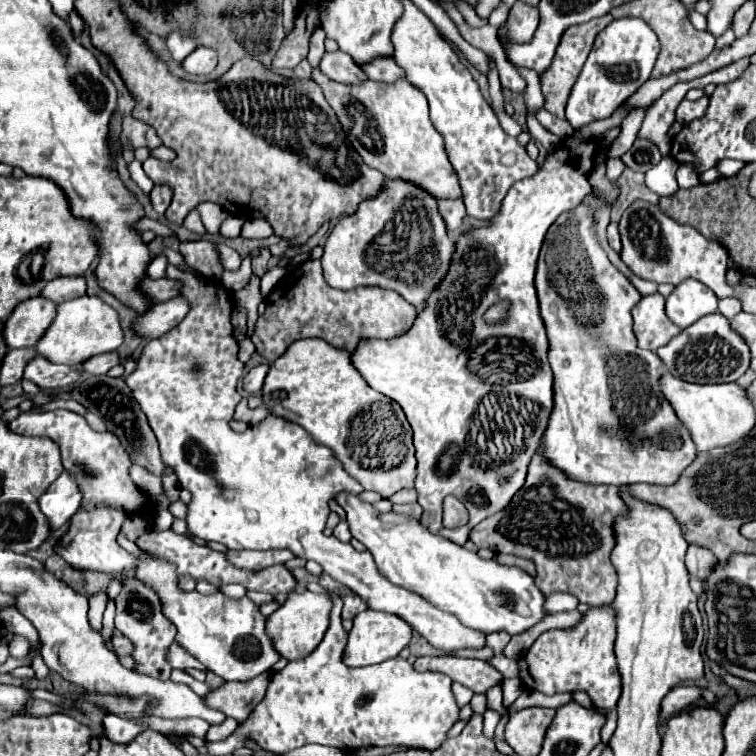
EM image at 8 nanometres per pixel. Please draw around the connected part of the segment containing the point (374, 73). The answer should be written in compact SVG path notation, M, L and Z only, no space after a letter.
M378 58L378 62L370 62L370 66L362 66L366 76L374 82L394 84L396 80L404 78L404 68L400 68L394 58Z

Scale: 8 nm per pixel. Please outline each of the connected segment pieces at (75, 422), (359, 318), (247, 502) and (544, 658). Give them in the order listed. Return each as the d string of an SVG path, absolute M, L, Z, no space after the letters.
M48 410L48 412L24 412L16 420L8 422L8 428L16 434L24 436L44 436L58 444L62 452L64 468L74 474L80 482L80 490L84 494L82 504L86 510L92 510L94 504L106 502L108 506L122 508L126 512L144 512L154 514L154 504L150 498L136 488L136 484L128 476L128 468L132 466L128 454L122 450L118 438L110 432L96 432L88 426L84 416L74 414L70 410Z
M306 260L290 274L286 274L276 288L268 294L266 312L260 314L252 342L256 352L268 362L274 362L286 352L286 348L300 338L324 338L336 348L354 352L366 338L394 338L408 332L418 316L418 310L410 306L400 294L384 288L356 288L350 292L334 290L326 284L318 262Z
M168 266L166 276L182 278L182 282L186 282L186 286L182 286L182 296L190 298L190 314L174 330L170 330L170 334L152 340L144 348L138 368L126 378L126 384L132 390L132 396L140 404L142 412L148 416L148 422L160 444L162 460L172 468L180 486L192 492L186 514L186 536L206 542L222 542L230 550L288 548L304 560L318 562L326 574L330 574L334 580L346 584L354 594L358 594L370 610L390 612L406 620L434 648L444 652L454 652L462 648L484 648L486 634L464 626L454 614L432 606L422 596L406 588L394 586L378 572L374 558L368 550L358 552L350 544L344 544L334 536L324 536L330 498L334 498L338 490L354 490L354 494L364 491L361 484L344 470L342 462L334 458L330 448L314 442L302 426L272 414L257 425L249 425L243 433L235 432L228 426L234 414L234 406L238 404L236 400L240 400L240 394L236 392L236 382L242 376L244 368L244 364L238 360L238 344L232 338L232 300L228 302L228 290L214 282L202 282L194 274L182 272L176 266Z
M610 604L594 606L588 610L576 626L564 630L548 630L544 632L532 648L518 660L520 678L524 682L524 662L530 672L528 686L552 696L554 692L576 692L582 690L590 696L590 700L602 708L612 710L620 698L622 682L616 668L614 656L614 640L616 640L616 612Z

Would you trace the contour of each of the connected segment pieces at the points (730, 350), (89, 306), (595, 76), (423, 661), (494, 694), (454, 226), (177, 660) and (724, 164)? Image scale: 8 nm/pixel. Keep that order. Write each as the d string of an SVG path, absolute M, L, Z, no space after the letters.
M720 312L702 316L692 326L684 328L670 344L656 352L666 368L686 382L694 384L722 384L738 380L750 368L750 348L744 338L730 328L730 320Z
M82 296L58 304L58 314L52 326L36 344L36 350L38 354L50 358L52 362L80 366L96 354L116 350L122 342L124 342L124 330L120 326L118 312L96 296Z
M620 18L606 26L594 42L594 48L570 92L565 116L574 129L604 118L604 110L624 104L652 74L660 52L656 32L642 18Z
M450 654L418 656L414 662L414 668L420 672L426 672L426 670L444 672L454 682L460 682L462 686L470 688L476 694L486 692L494 684L502 684L502 674L498 674L498 670L494 670L484 660L458 658L458 656L450 656Z
M494 686L489 689L486 693L488 707L496 710L501 716L507 715L509 713L508 709L506 709L502 705L502 688L500 686Z
M438 200L438 212L446 222L448 234L456 236L462 228L462 218L466 216L466 208L462 200L454 200L454 202L446 202L446 200Z
M170 646L170 664L174 668L198 668L198 670L206 672L204 664L200 664L196 658L190 658L190 654L186 654L186 650L178 650L178 646Z
M722 160L718 162L718 170L724 174L724 176L736 176L738 170L742 170L742 166L746 166L744 162L738 162L738 160Z

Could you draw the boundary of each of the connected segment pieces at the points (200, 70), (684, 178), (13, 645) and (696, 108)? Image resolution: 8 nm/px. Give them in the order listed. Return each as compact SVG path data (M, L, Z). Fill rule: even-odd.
M198 46L186 60L184 60L184 70L188 74L198 74L198 76L206 76L210 74L218 64L218 54L214 52L214 48L208 46Z
M680 166L680 168L678 168L676 180L678 180L678 186L680 186L680 188L692 188L692 186L700 184L698 176L696 176L694 170L690 170L688 166Z
M14 634L8 646L10 646L10 656L14 658L24 658L30 652L30 642L20 634Z
M702 96L700 100L696 102L690 102L690 100L682 100L678 110L675 112L675 120L681 125L686 125L696 118L702 118L702 114L706 112L708 108L708 96Z

